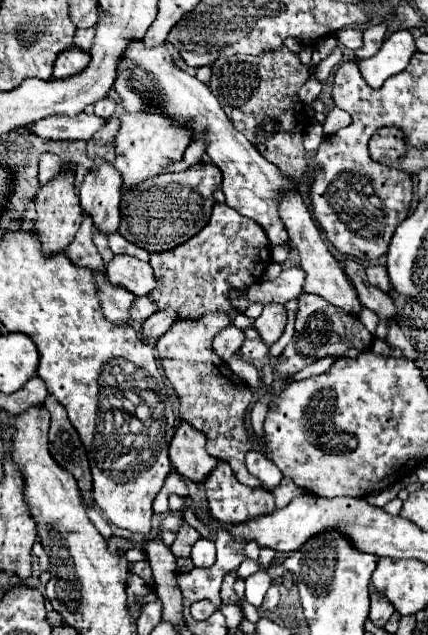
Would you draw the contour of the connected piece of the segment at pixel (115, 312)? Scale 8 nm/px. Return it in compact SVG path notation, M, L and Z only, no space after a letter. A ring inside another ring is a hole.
M106 269L92 271L96 293L102 305L102 313L114 321L114 323L126 323L128 321L128 309L132 305L134 295L128 289L118 289L110 285L110 279L106 277Z

